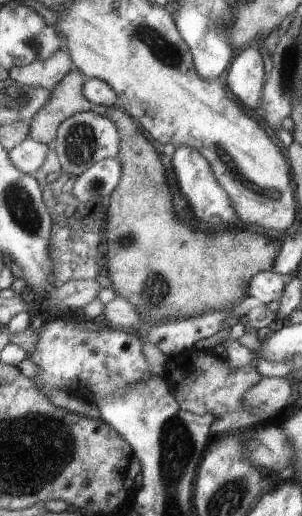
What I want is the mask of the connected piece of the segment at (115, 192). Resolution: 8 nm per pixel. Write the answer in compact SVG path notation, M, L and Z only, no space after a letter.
M79 69L70 70L51 91L50 99L30 119L29 136L43 144L52 143L57 129L65 119L76 112L93 111L106 116L116 123L122 144L117 158L121 163L121 178L118 187L112 190L108 208L107 234L105 235L105 267L111 279L113 289L121 298L126 298L144 319L158 323L163 320L178 320L201 316L216 310L230 310L240 305L240 301L249 293L249 283L256 274L272 270L280 251L280 241L259 233L244 231L244 228L208 229L208 231L192 231L180 221L174 221L173 197L168 189L166 171L156 153L154 145L144 137L144 133L136 127L130 115L122 113L120 106L112 104L103 106L92 103L83 94L83 85L87 75Z

